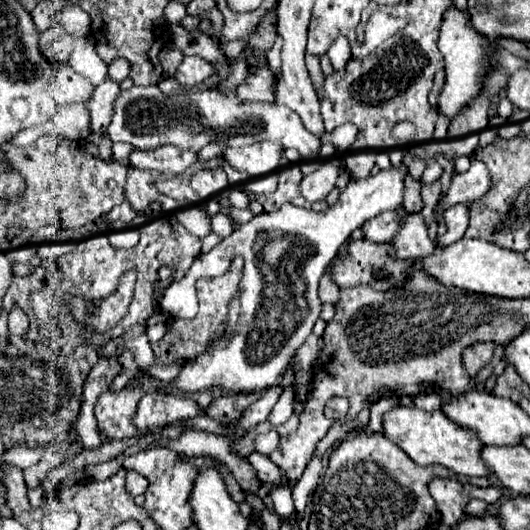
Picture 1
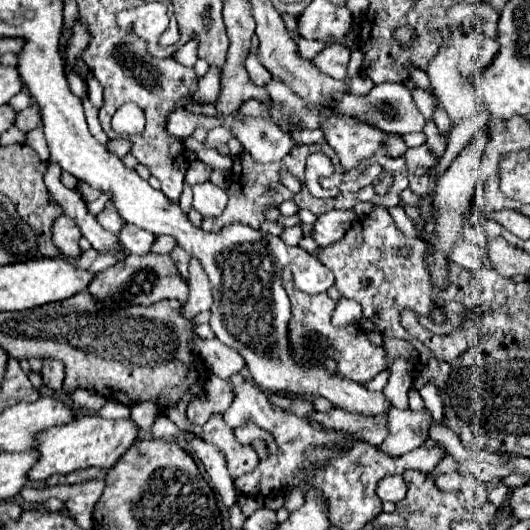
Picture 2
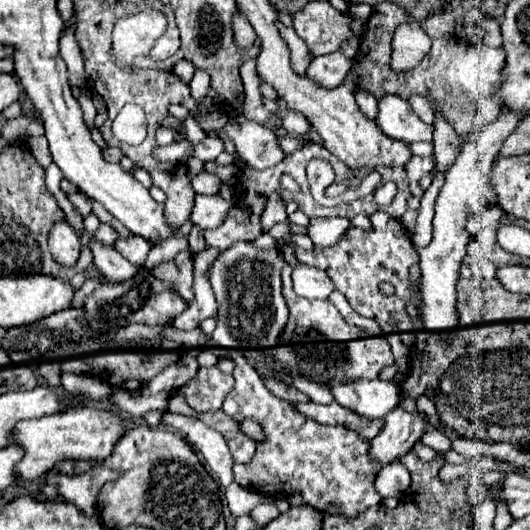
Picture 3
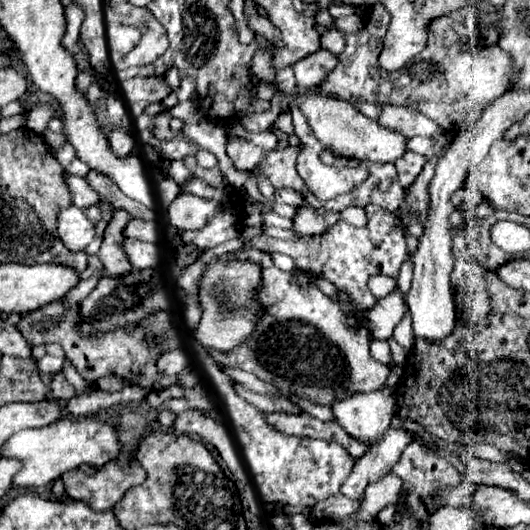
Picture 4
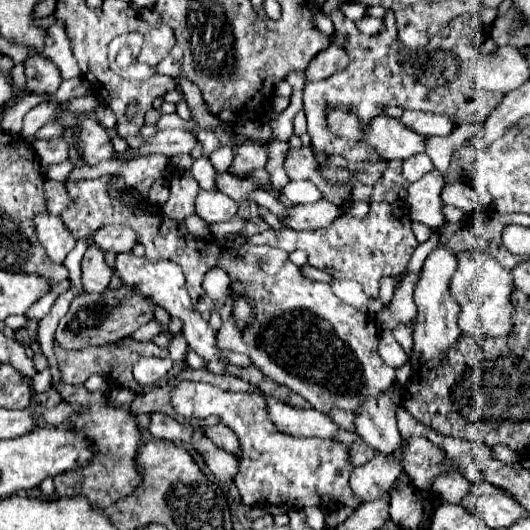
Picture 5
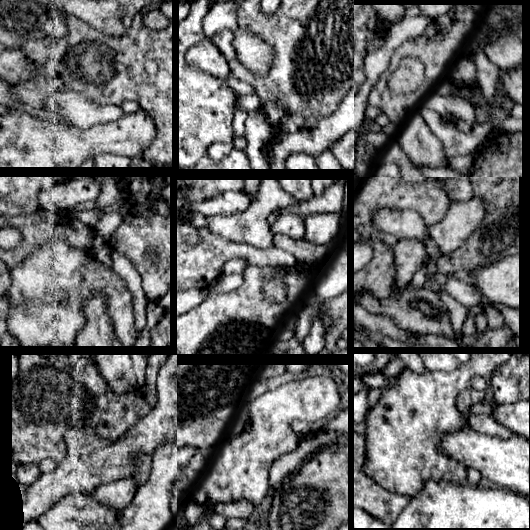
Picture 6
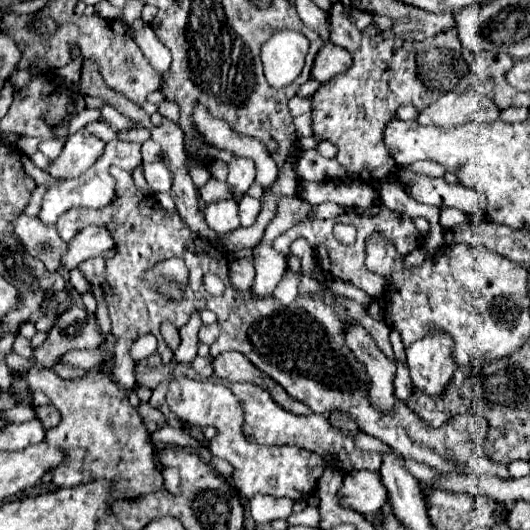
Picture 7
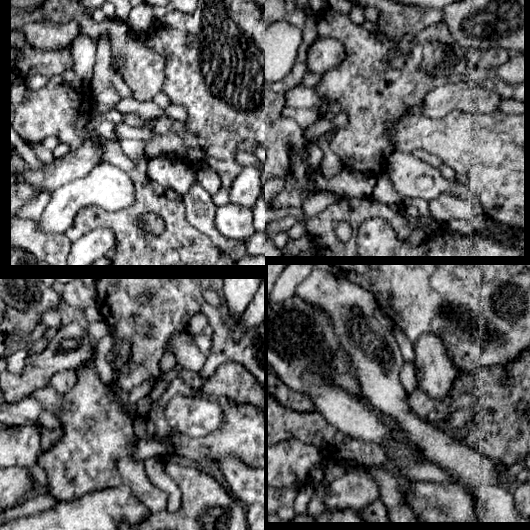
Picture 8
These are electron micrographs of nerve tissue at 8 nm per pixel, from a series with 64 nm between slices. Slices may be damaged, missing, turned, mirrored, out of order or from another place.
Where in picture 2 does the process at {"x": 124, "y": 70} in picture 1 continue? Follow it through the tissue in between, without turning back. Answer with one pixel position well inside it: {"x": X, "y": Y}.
{"x": 421, "y": 79}

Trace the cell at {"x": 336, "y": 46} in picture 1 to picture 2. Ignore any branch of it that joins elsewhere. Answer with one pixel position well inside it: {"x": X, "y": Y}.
{"x": 188, "y": 54}

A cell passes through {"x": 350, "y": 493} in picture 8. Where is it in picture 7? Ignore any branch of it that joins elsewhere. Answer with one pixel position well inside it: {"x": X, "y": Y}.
{"x": 363, "y": 491}

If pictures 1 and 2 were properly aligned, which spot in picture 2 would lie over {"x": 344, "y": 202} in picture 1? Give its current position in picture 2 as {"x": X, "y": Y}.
{"x": 182, "y": 214}

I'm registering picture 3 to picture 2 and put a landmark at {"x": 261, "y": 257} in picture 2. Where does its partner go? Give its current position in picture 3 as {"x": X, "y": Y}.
{"x": 262, "y": 264}

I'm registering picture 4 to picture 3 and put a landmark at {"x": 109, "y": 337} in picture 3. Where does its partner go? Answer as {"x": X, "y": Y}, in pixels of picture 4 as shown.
{"x": 127, "y": 316}

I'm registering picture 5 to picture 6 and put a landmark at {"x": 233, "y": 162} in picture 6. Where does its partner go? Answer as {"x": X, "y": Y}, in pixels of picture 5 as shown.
{"x": 309, "y": 162}

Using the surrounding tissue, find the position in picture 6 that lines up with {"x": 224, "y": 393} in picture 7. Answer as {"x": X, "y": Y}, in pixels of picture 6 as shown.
{"x": 280, "y": 392}

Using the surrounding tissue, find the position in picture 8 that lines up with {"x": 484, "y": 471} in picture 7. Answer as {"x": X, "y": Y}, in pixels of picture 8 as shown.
{"x": 486, "y": 463}

